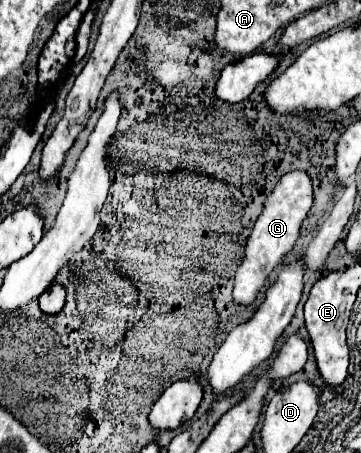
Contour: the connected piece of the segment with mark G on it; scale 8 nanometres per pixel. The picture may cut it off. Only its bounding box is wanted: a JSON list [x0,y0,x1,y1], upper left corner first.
[234,170,312,304]

